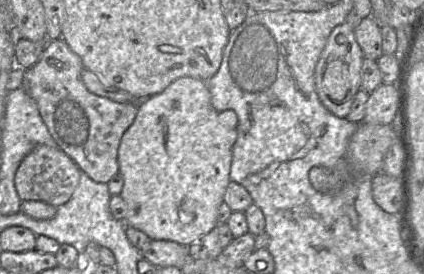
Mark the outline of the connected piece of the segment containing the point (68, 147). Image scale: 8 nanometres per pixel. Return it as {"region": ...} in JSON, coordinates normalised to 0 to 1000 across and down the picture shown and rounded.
{"region":[[[144,135],[113,146],[92,219],[57,259],[52,318],[85,372],[97,431],[137,536],[219,661],[252,672],[281,631],[278,540],[290,489],[321,427],[325,391],[323,380],[278,376],[215,339],[193,299],[196,252],[189,208]]]}

